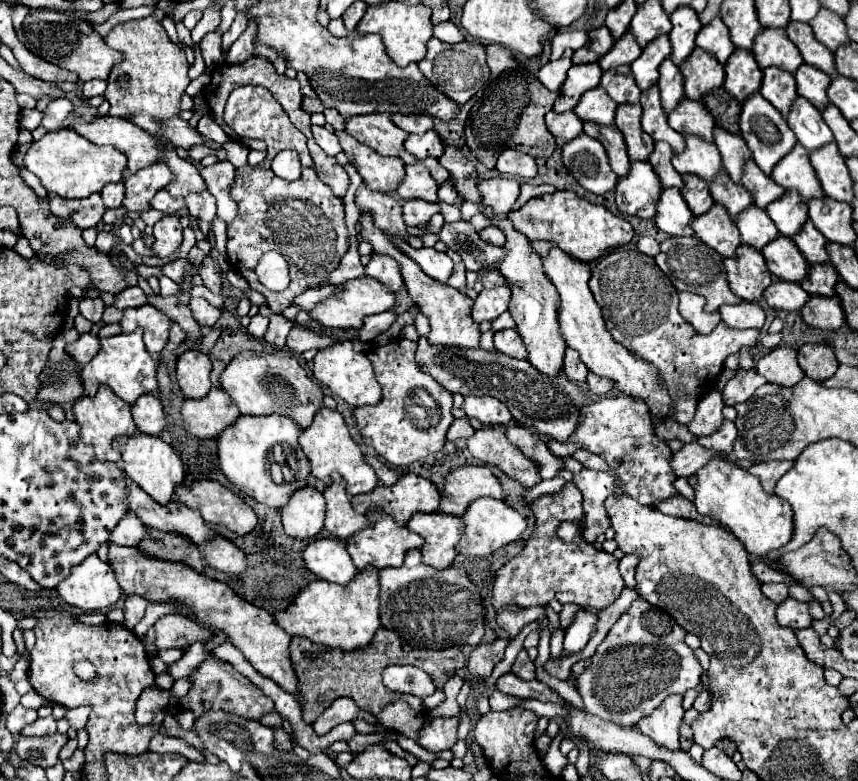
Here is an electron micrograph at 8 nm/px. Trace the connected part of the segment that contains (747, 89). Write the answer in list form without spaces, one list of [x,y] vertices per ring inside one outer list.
[[[737,48],[729,60],[725,62],[725,82],[723,86],[731,96],[737,96],[739,102],[745,102],[745,98],[761,88],[763,72],[755,62],[755,56],[741,48]]]

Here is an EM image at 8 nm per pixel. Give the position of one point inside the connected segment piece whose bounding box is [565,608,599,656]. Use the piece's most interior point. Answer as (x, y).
(576, 636)

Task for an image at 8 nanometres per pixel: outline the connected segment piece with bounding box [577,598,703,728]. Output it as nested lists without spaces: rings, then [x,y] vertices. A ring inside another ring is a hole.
[[[637,598],[597,646],[591,658],[593,664],[577,678],[585,710],[629,728],[637,726],[637,722],[651,714],[667,696],[685,694],[695,688],[703,670],[683,638],[685,630],[665,610],[655,610],[653,604]]]

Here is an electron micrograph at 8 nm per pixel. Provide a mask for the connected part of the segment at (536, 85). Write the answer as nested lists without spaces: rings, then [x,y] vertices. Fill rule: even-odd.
[[[503,72],[475,98],[475,104],[471,106],[471,112],[467,116],[465,136],[471,156],[490,169],[495,168],[497,156],[505,148],[539,148],[539,158],[549,158],[555,150],[555,138],[553,134],[549,134],[543,118],[553,108],[555,98],[557,92],[549,92],[531,72]]]

